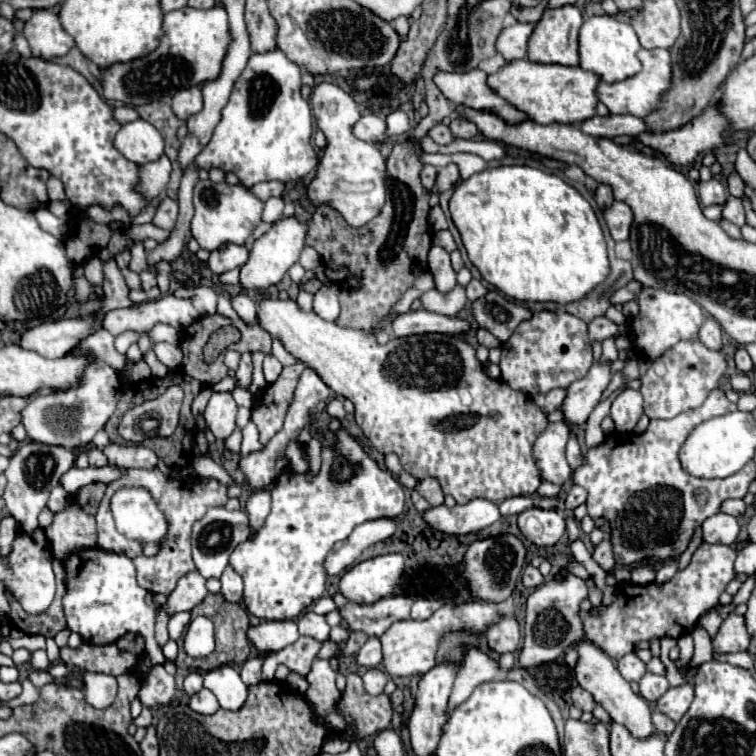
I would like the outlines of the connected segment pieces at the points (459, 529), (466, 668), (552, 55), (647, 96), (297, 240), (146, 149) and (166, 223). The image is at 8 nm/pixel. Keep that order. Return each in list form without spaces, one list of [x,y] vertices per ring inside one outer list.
[[[472,500],[464,506],[436,506],[424,512],[424,520],[446,534],[478,532],[500,518],[498,504],[490,500]]]
[[[470,648],[460,664],[460,672],[456,676],[456,682],[448,700],[448,712],[452,712],[458,704],[462,704],[478,684],[494,680],[500,672],[502,668],[496,660],[492,660],[480,648]]]
[[[576,6],[546,8],[528,40],[528,58],[542,64],[578,66],[578,28],[582,14]]]
[[[654,48],[654,50],[640,50],[638,60],[642,64],[642,70],[626,78],[622,82],[614,84],[600,84],[596,86],[596,96],[598,100],[612,112],[612,114],[630,114],[644,118],[656,104],[658,98],[666,92],[666,86],[670,86],[670,52],[664,48]]]
[[[282,216],[278,222],[272,224],[272,228],[264,236],[260,236],[252,244],[250,258],[242,266],[242,272],[240,272],[240,284],[244,288],[268,288],[272,284],[278,284],[282,276],[288,272],[288,268],[298,262],[300,252],[306,246],[306,238],[308,238],[306,222],[298,220],[296,216]]]
[[[134,120],[124,124],[114,136],[114,148],[130,162],[142,166],[146,162],[154,162],[164,152],[162,134],[148,124],[146,120]]]
[[[164,198],[156,210],[152,224],[164,230],[172,230],[176,224],[176,216],[178,216],[178,204],[172,198]]]

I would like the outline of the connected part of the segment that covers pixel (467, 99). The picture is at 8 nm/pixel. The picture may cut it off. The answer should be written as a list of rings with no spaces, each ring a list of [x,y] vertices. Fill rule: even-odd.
[[[438,70],[434,74],[434,84],[454,104],[470,106],[476,110],[492,110],[510,124],[526,120],[526,114],[522,114],[520,110],[510,106],[506,100],[498,98],[486,86],[486,72],[482,72],[482,70],[470,70],[470,72]]]

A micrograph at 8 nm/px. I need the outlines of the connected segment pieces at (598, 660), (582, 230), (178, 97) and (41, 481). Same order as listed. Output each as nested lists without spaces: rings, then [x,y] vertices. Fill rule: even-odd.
[[[580,640],[576,644],[576,652],[578,652],[578,662],[576,662],[576,668],[574,668],[574,676],[576,676],[578,684],[584,690],[588,690],[598,704],[604,706],[604,710],[610,714],[612,722],[618,722],[618,724],[626,726],[636,738],[646,738],[646,734],[652,734],[656,728],[650,720],[648,702],[642,696],[632,692],[630,684],[616,670],[616,664],[612,662],[612,658],[588,640]]]
[[[498,166],[498,168],[486,168],[484,172],[478,172],[478,174],[472,174],[468,180],[462,180],[456,184],[454,188],[454,194],[450,198],[450,216],[452,216],[452,222],[456,224],[458,232],[460,232],[460,238],[464,242],[464,248],[468,252],[468,258],[470,262],[478,268],[478,272],[482,274],[482,278],[496,286],[500,292],[504,292],[508,298],[512,300],[520,300],[520,302],[558,302],[558,304],[568,304],[568,302],[574,302],[574,300],[580,300],[584,298],[594,286],[598,286],[606,274],[610,272],[610,266],[608,266],[608,254],[606,254],[606,242],[604,242],[604,236],[602,236],[602,228],[598,224],[598,218],[594,214],[594,210],[590,208],[588,200],[576,190],[572,188],[570,184],[566,184],[564,180],[560,180],[558,176],[554,174],[548,174],[538,170],[538,168],[532,168],[532,166]]]
[[[190,86],[172,96],[172,110],[178,118],[186,120],[188,116],[202,110],[202,92],[200,86]]]
[[[36,442],[22,444],[16,450],[16,454],[10,458],[10,466],[4,472],[8,478],[4,500],[6,500],[6,510],[16,518],[16,522],[24,532],[34,532],[38,528],[38,514],[46,506],[50,490],[58,484],[60,476],[74,466],[74,460],[76,454],[70,448],[36,444]]]

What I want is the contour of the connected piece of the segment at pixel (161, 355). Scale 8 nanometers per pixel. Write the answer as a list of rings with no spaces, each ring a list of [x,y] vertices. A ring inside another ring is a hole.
[[[156,344],[154,346],[154,352],[158,356],[158,360],[166,366],[166,368],[178,368],[182,364],[182,350],[174,344]]]

